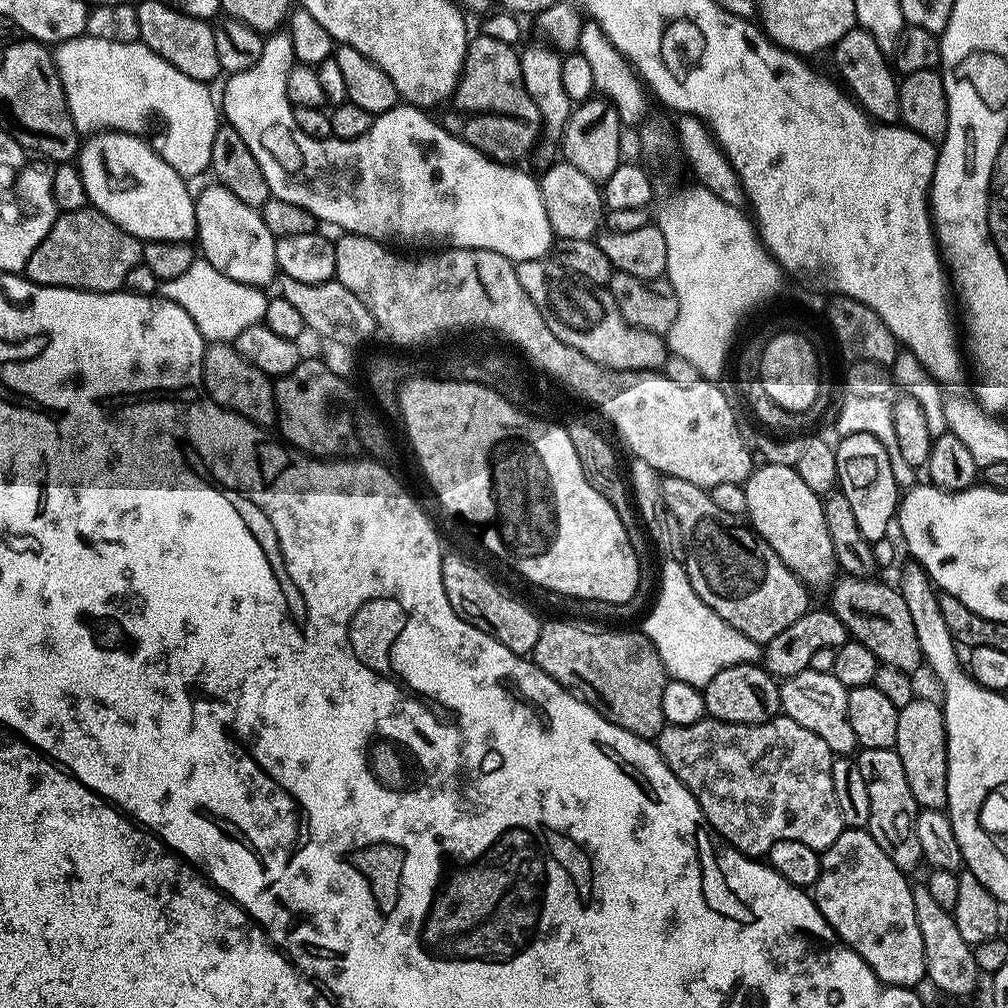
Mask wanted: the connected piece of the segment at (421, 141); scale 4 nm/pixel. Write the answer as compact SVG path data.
M277 30L265 39L262 46L262 54L258 57L258 62L250 66L250 70L231 73L224 84L224 100L222 96L222 116L223 119L238 134L242 134L242 142L250 146L250 154L258 158L258 166L262 166L262 175L266 177L266 186L269 193L275 199L282 202L294 202L294 206L302 206L310 210L310 214L316 216L317 221L333 224L340 228L341 233L354 236L368 236L371 240L381 242L391 242L396 244L432 244L428 246L447 246L450 248L485 248L491 252L502 254L507 260L542 260L551 253L554 247L554 237L550 218L546 218L546 206L542 206L542 194L537 179L526 172L520 170L518 166L498 163L488 156L478 151L476 147L470 146L465 140L458 139L454 134L447 132L443 123L439 119L431 120L429 113L423 108L416 108L412 104L403 102L397 103L395 108L373 119L370 130L362 134L362 138L353 140L338 140L329 138L327 140L315 140L302 130L298 130L298 122L294 122L293 103L288 98L288 75L292 65L296 63L294 54L294 42L290 42L287 31Z

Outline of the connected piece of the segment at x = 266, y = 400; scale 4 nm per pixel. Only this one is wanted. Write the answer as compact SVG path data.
M209 343L204 349L204 389L208 397L221 408L237 412L245 416L252 424L261 426L275 425L276 418L276 389L273 381L258 366L250 366L242 354L231 343Z

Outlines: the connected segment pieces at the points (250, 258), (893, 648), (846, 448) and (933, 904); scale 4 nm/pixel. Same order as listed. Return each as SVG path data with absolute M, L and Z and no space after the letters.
M209 184L209 188L202 189L195 197L196 234L203 259L208 260L214 270L226 274L226 278L234 278L234 282L242 282L255 288L268 286L272 279L273 283L278 276L277 237L266 230L266 222L262 222L257 209L234 198L234 194L230 194L230 190L226 190L221 184Z
M844 574L832 585L830 595L832 595L830 611L840 619L842 626L846 626L849 637L862 642L862 646L866 646L866 650L870 650L870 654L874 654L880 664L894 666L909 674L915 673L916 667L921 667L922 657L918 646L918 633L914 631L914 622L910 618L910 610L902 598L899 587L892 585L891 588L890 585L883 584L880 578Z
M854 434L853 436L839 437L835 445L836 461L838 462L838 488L846 494L854 510L854 518L862 536L867 540L879 542L888 532L888 527L893 527L898 516L898 505L902 490L894 482L893 460L874 438L874 434Z
M917 883L912 890L914 918L918 918L918 934L922 934L924 951L924 974L927 983L932 983L948 996L968 996L980 984L982 973L974 962L973 947L961 937L953 913L935 901L927 883Z

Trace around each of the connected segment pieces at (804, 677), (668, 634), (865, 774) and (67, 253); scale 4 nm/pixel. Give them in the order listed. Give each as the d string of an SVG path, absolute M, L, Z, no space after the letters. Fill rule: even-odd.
M809 670L787 677L780 684L780 707L783 715L794 718L798 726L806 726L806 730L818 734L818 738L822 738L837 757L848 758L857 751L858 745L848 717L848 689L831 672Z
M671 558L665 560L664 569L661 567L658 572L658 591L654 596L656 605L653 606L652 613L645 618L642 625L644 635L650 638L650 642L658 650L658 658L662 658L665 673L673 680L690 682L695 688L703 689L704 685L710 682L710 678L714 678L714 674L718 674L720 670L739 664L760 664L761 645L746 638L746 634L734 630L730 622L718 618L718 614L714 614L714 610L710 610L710 606L706 606L702 598L698 598L694 586L690 586L688 568L683 563Z
M860 748L855 761L858 770L862 770L862 778L866 778L866 791L870 794L870 818L866 831L872 835L874 842L878 842L878 846L882 846L886 858L890 858L894 866L898 866L905 874L912 874L912 871L922 864L924 855L922 845L918 842L918 834L914 830L918 805L906 780L902 758L898 758L895 748Z
M91 206L73 212L60 212L56 221L50 226L46 238L38 242L34 254L26 262L23 275L35 284L51 288L79 288L81 292L118 292L124 288L126 274L134 270L134 266L142 263L144 244L136 236L130 235L122 226L118 226L106 214Z

